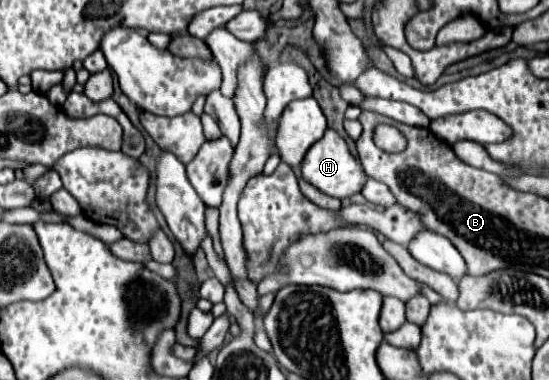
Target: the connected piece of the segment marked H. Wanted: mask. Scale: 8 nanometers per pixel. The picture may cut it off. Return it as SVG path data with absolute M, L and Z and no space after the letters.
M326 130L324 138L320 138L316 144L310 146L310 150L306 152L306 156L302 160L302 178L306 182L310 182L314 188L318 188L320 192L340 198L340 200L360 192L364 182L368 180L364 170L358 166L356 158L350 154L344 138L338 136L334 130Z

